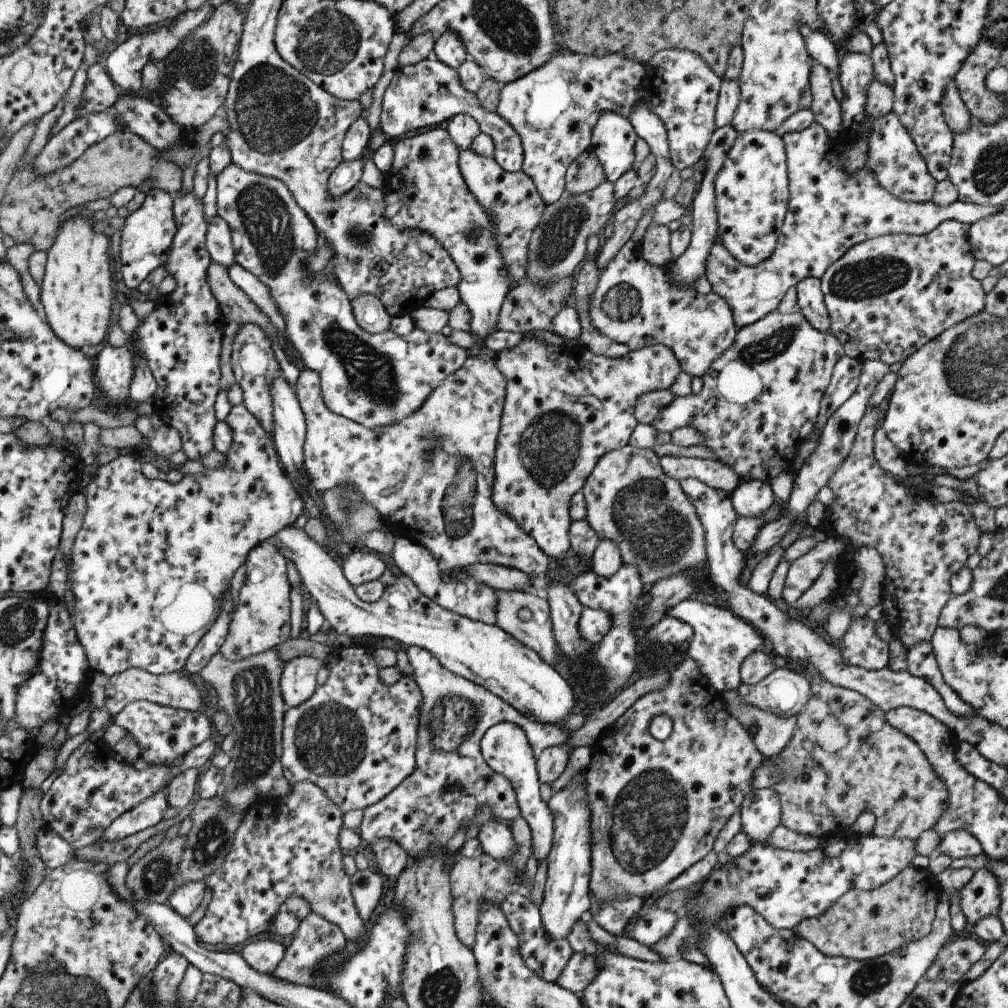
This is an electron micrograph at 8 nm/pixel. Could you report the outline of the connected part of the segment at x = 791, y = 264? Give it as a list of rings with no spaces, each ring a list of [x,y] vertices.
[[[816,122],[797,132],[785,132],[780,137],[786,156],[788,207],[771,256],[767,260],[759,262],[757,266],[743,266],[721,246],[719,236],[715,234],[713,244],[711,244],[709,254],[707,254],[707,260],[705,260],[704,277],[709,282],[711,292],[718,294],[727,302],[736,330],[749,326],[769,312],[775,311],[777,304],[781,302],[781,298],[790,286],[796,285],[800,280],[809,276],[819,279],[829,264],[839,260],[849,248],[865,239],[898,234],[919,236],[927,234],[935,226],[945,221],[957,221],[970,225],[999,210],[999,205],[979,206],[959,200],[945,207],[937,206],[931,202],[921,204],[897,200],[895,196],[891,196],[887,190],[883,190],[877,184],[877,180],[873,178],[873,174],[869,170],[863,168],[855,170],[853,174],[845,174],[845,170],[839,164],[838,152],[833,150],[830,144],[831,138]]]

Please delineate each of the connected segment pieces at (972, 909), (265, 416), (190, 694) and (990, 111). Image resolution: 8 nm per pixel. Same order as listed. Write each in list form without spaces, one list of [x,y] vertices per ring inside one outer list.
[[[975,866],[973,876],[959,889],[959,906],[965,917],[962,934],[972,935],[971,928],[985,916],[996,916],[999,910],[999,886],[987,868]]]
[[[241,324],[230,346],[231,370],[235,383],[241,388],[241,405],[257,420],[266,433],[273,434],[273,418],[271,418],[271,394],[269,386],[277,374],[281,374],[279,362],[271,350],[266,334],[254,324]]]
[[[127,668],[109,677],[103,697],[105,710],[111,716],[133,701],[149,701],[183,711],[196,711],[201,706],[201,694],[189,676],[181,676],[181,672],[153,675],[141,668]]]
[[[982,40],[969,52],[969,56],[965,58],[963,64],[957,70],[957,74],[953,77],[953,80],[955,80],[955,88],[957,88],[957,92],[959,92],[965,108],[968,110],[970,116],[977,118],[981,124],[995,124],[999,118],[1003,118],[1007,114],[1007,106],[1005,106],[1001,95],[989,92],[983,86],[983,80],[985,80],[987,72],[997,65],[999,54],[1001,54],[1003,49],[1004,46],[1001,46],[995,40]]]

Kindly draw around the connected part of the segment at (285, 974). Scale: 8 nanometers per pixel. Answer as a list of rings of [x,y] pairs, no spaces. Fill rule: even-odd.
[[[311,911],[299,921],[299,926],[292,935],[293,938],[285,947],[281,962],[275,966],[275,970],[269,976],[275,978],[275,980],[283,980],[287,984],[313,987],[317,982],[317,978],[313,978],[313,974],[317,974],[319,962],[333,954],[337,954],[337,950],[341,950],[345,946],[346,938],[337,926],[323,920],[321,916],[317,916],[315,912]]]

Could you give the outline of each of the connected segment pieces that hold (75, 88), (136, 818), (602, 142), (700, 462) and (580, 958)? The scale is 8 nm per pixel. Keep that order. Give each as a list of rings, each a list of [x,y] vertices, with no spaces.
[[[83,62],[80,63],[79,68],[72,76],[69,88],[63,95],[63,112],[61,116],[57,118],[53,126],[51,126],[49,137],[55,136],[61,128],[66,124],[69,124],[75,116],[77,116],[77,110],[79,110],[79,100],[83,98],[83,88],[85,88],[86,80],[86,68],[83,66]]]
[[[159,790],[110,822],[109,826],[103,830],[103,834],[99,836],[99,842],[101,840],[117,842],[149,826],[155,826],[163,818],[165,808],[167,808],[166,792]]]
[[[603,112],[597,118],[597,124],[591,130],[589,150],[599,160],[607,181],[614,183],[621,174],[625,174],[629,168],[635,167],[633,164],[633,144],[635,144],[635,140],[637,140],[635,131],[630,122],[623,116],[614,112]]]
[[[658,457],[661,472],[673,478],[681,480],[687,477],[697,478],[707,487],[720,489],[730,494],[740,482],[736,475],[718,461],[691,457]]]
[[[575,952],[569,958],[569,962],[565,964],[565,968],[561,970],[559,978],[554,984],[568,990],[574,994],[580,994],[585,986],[589,986],[589,982],[597,976],[597,962],[593,958],[593,954],[585,954],[585,952]]]

